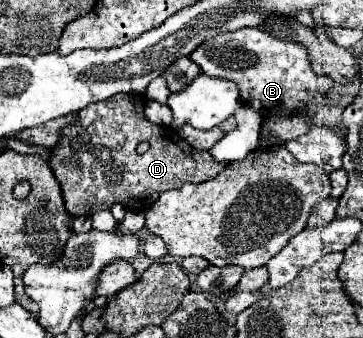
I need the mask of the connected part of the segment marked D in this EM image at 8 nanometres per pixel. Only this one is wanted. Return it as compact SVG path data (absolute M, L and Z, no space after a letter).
M115 94L109 100L89 104L79 110L79 120L75 126L69 126L61 132L61 140L51 150L51 170L61 184L61 192L65 198L65 208L73 216L91 216L99 210L107 210L113 204L123 204L127 210L145 212L161 192L181 188L187 182L201 184L205 180L215 178L225 164L213 160L213 156L205 150L195 150L187 142L183 142L173 128L157 126L147 122L143 114L143 96L139 94Z

